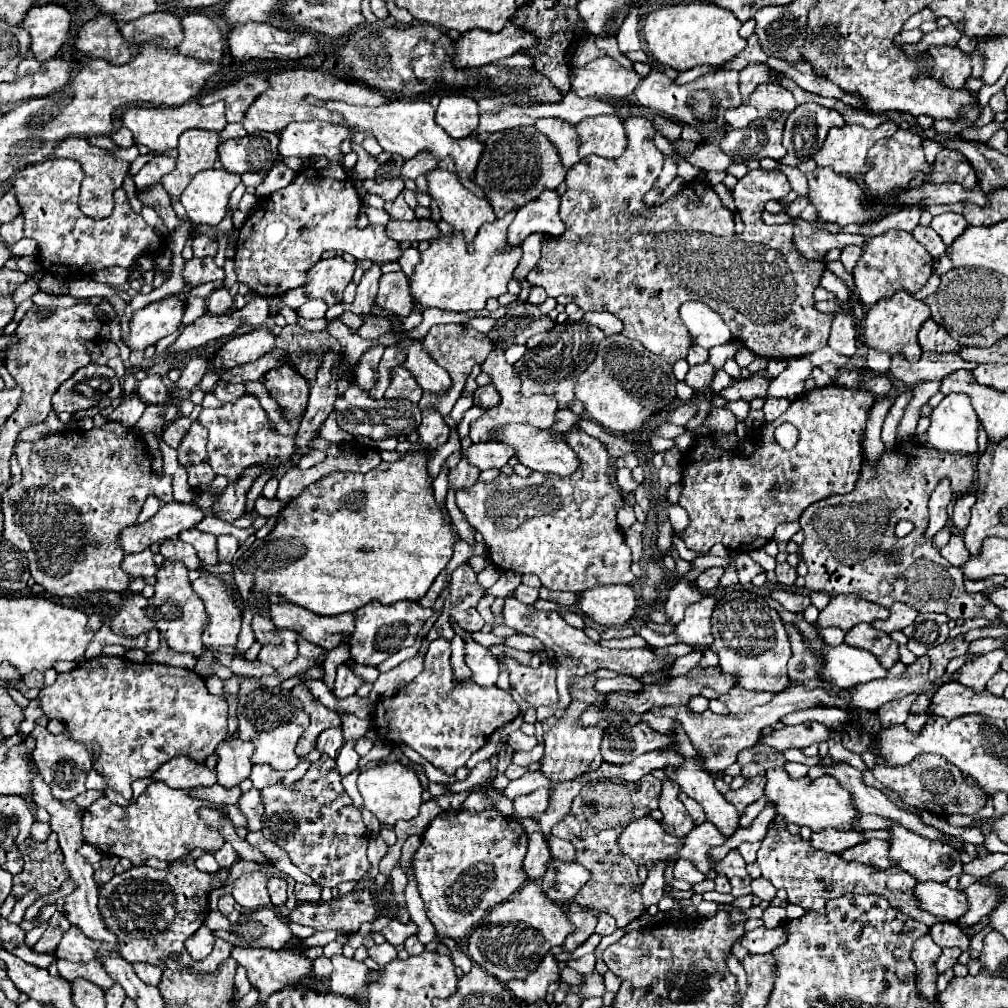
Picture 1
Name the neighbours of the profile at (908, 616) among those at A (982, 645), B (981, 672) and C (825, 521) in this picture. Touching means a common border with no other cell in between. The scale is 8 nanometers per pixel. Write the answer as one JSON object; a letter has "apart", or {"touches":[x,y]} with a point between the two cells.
{"A":"apart","B":"apart","C":{"touches":[905,603]}}

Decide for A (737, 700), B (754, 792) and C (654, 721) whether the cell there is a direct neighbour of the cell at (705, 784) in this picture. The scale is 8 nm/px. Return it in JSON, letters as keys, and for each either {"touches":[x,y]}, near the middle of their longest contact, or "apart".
{"A":"apart","B":{"touches":[731,803]},"C":{"touches":[696,750]}}

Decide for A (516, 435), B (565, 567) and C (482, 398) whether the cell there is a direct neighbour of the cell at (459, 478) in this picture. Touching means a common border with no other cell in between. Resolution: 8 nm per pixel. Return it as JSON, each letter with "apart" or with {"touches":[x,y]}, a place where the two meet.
{"A":"apart","B":{"touches":[468,486]},"C":"apart"}

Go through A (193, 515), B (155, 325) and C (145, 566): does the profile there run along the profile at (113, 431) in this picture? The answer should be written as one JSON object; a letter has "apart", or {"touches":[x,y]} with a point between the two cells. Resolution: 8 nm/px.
{"A":{"touches":[119,538]},"B":"apart","C":{"touches":[125,569]}}

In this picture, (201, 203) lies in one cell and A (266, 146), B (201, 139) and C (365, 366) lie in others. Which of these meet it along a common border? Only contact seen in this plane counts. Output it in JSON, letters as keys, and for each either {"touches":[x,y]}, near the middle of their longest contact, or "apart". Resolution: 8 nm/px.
{"A":{"touches":[230,172]},"B":{"touches":[192,178]},"C":"apart"}

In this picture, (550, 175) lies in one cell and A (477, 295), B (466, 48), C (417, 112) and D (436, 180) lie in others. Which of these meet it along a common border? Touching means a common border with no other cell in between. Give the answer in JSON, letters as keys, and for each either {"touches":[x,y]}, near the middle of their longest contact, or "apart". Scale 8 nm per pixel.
{"A":{"touches":[506,214]},"B":"apart","C":{"touches":[481,157]},"D":{"touches":[492,208]}}

